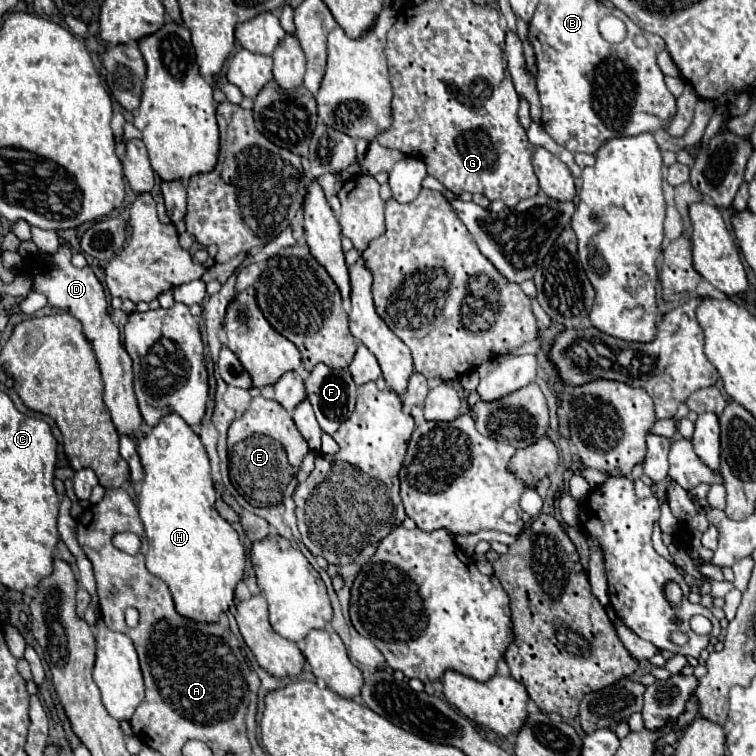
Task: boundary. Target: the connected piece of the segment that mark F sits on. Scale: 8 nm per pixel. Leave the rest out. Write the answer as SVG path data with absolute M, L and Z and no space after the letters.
M317 364L305 380L307 400L313 404L317 422L323 432L333 436L341 422L355 410L355 382L349 372L333 372L325 364Z

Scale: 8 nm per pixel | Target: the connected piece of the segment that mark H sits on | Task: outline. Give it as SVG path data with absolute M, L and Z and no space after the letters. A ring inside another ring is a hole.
M171 412L169 416L163 416L145 438L137 440L137 452L145 470L137 508L149 540L147 570L169 586L175 608L181 616L197 622L217 622L219 616L227 612L233 604L235 586L243 580L245 550L233 526L223 520L215 510L217 492L213 486L205 448L199 436L191 430L191 426L181 416Z

